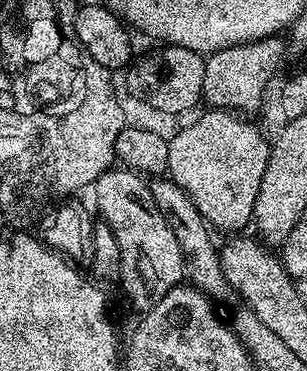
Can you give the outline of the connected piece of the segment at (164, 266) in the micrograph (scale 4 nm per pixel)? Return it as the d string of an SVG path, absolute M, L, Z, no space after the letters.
M117 165L97 178L91 188L97 194L100 218L115 233L119 241L121 277L119 286L125 290L127 298L133 302L137 313L150 311L163 297L186 278L185 254L171 233L171 225L165 215L159 213L155 197L151 197L149 183L138 172Z

